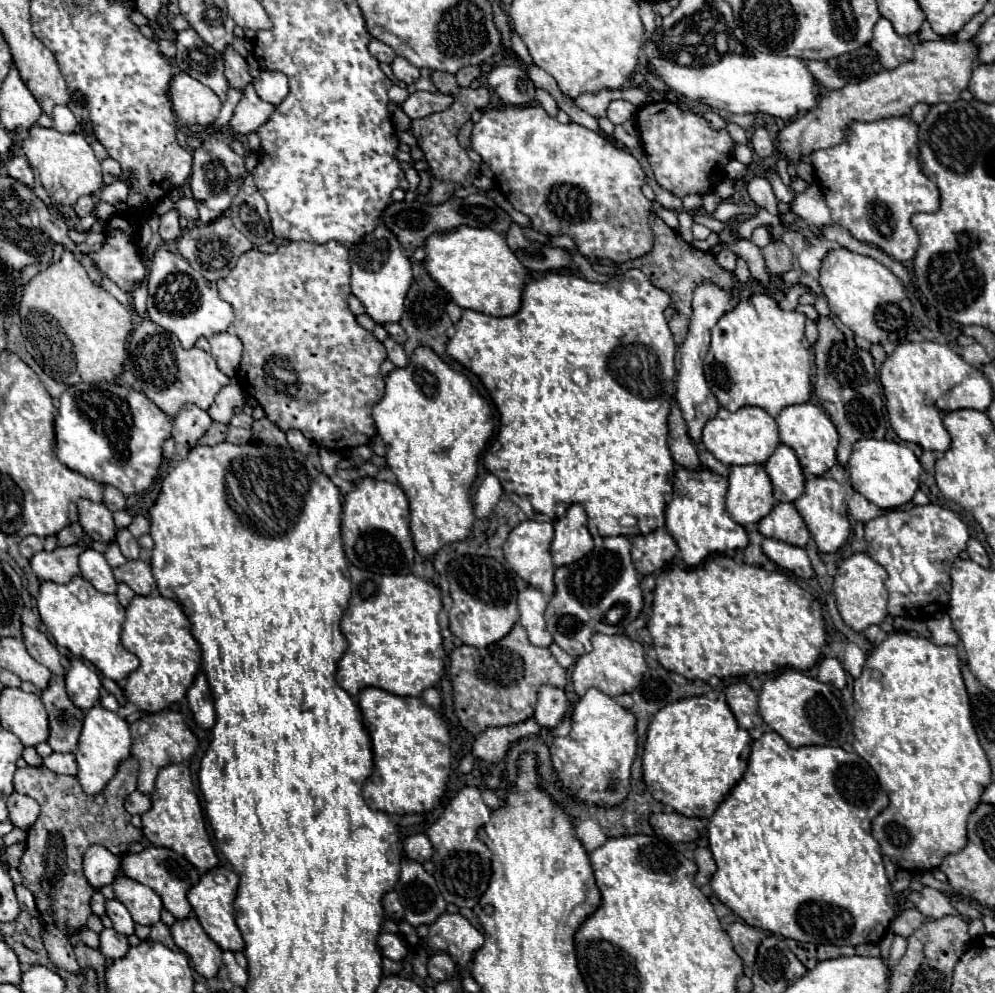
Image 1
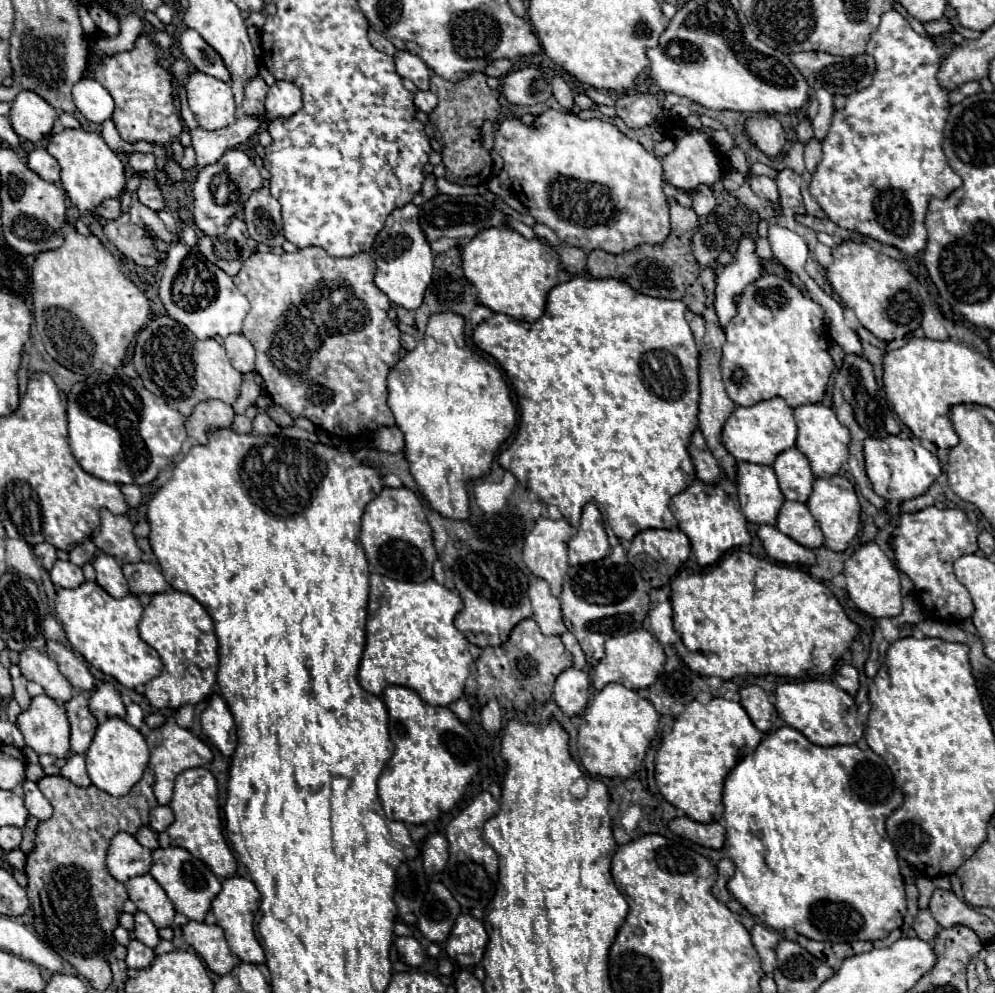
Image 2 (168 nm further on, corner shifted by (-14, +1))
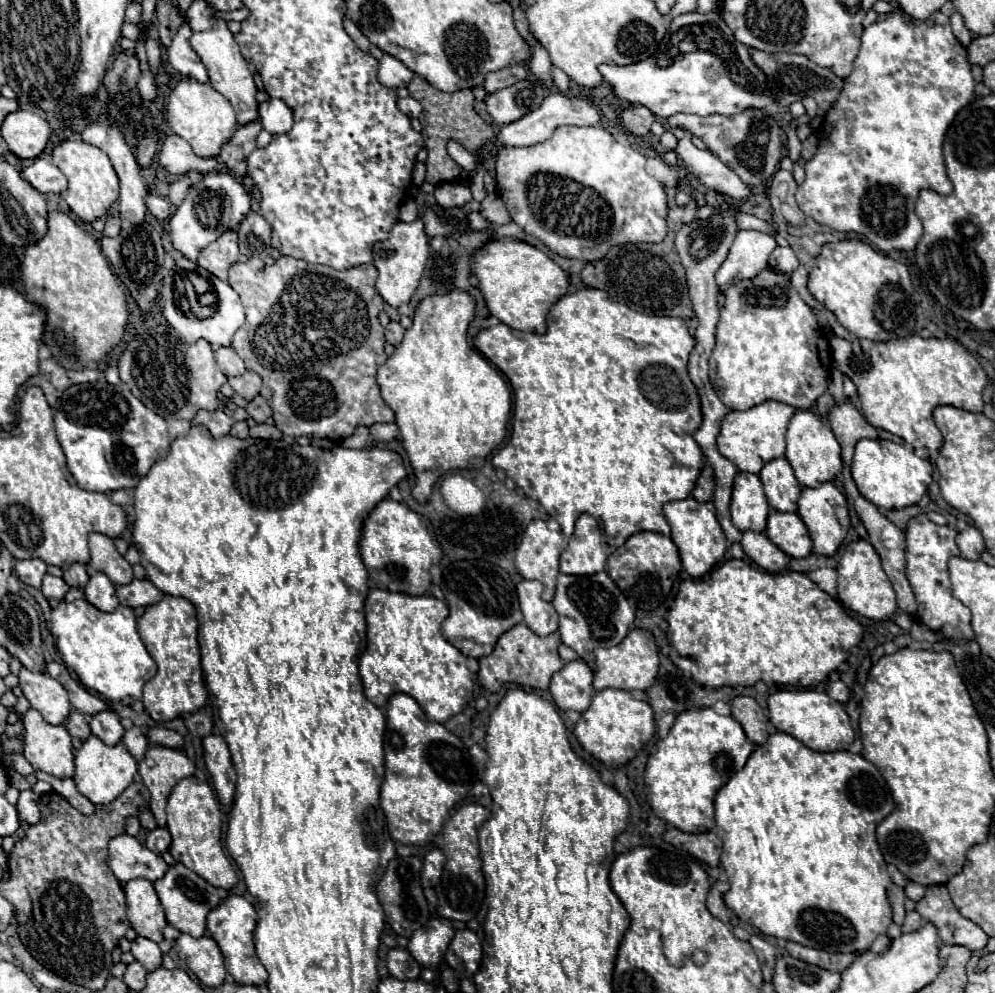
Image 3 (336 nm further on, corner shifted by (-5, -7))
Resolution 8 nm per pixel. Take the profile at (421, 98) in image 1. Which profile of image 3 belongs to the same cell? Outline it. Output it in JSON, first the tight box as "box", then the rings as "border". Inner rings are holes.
{"box":[397,97,421,117],"border":[[[405,97],[405,99],[397,99],[397,107],[407,115],[407,117],[419,117],[421,115],[421,103],[415,101],[413,97]]]}

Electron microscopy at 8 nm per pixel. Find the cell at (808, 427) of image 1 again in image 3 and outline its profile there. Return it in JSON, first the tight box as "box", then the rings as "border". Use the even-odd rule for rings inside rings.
{"box":[787,411,841,487],"border":[[[797,411],[787,427],[787,461],[791,463],[795,477],[805,487],[819,487],[825,481],[833,481],[841,471],[841,447],[829,429],[829,425],[811,411]]]}

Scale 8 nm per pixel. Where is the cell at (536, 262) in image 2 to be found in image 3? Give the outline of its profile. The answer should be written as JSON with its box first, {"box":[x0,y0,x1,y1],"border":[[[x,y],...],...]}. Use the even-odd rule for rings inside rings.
{"box":[473,239,569,333],"border":[[[495,239],[485,243],[473,257],[473,273],[479,279],[479,289],[487,301],[487,307],[493,317],[511,329],[527,333],[545,333],[545,317],[559,301],[559,297],[569,293],[569,275],[541,249],[521,243],[521,241],[503,241]]]}

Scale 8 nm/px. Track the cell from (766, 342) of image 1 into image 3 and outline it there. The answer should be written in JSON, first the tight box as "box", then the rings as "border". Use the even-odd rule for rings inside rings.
{"box":[709,269,829,411],"border":[[[763,269],[763,273],[759,273],[757,277],[753,279],[747,279],[747,281],[739,281],[739,285],[731,285],[725,289],[725,305],[721,307],[721,313],[719,313],[719,323],[717,323],[717,345],[713,349],[712,355],[709,360],[709,377],[713,384],[713,389],[717,393],[717,397],[729,407],[729,409],[735,409],[735,411],[745,411],[745,409],[751,409],[767,399],[775,399],[775,401],[781,401],[781,403],[787,403],[795,409],[809,409],[819,395],[823,395],[827,391],[827,375],[829,375],[829,343],[827,339],[821,335],[821,329],[819,329],[819,323],[817,323],[817,317],[813,313],[813,309],[799,297],[799,293],[791,287],[787,275],[783,273],[777,273],[773,269]]]}

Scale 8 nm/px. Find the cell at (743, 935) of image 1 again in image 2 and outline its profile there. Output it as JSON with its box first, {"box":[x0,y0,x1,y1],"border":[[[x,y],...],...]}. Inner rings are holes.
{"box":[750,925,780,977],"border":[[[754,925],[752,931],[750,931],[750,935],[752,935],[752,943],[754,943],[754,947],[756,947],[756,951],[758,951],[760,959],[762,959],[762,969],[770,977],[772,969],[776,965],[774,947],[780,941],[780,935],[776,931],[764,927],[764,925]]]}

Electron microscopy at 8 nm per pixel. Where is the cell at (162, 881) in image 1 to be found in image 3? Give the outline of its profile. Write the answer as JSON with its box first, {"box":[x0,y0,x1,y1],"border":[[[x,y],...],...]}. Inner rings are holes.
{"box":[155,863,221,937],"border":[[[181,863],[169,867],[167,875],[163,879],[155,881],[155,891],[157,891],[159,899],[161,899],[163,909],[165,909],[167,923],[171,927],[179,929],[181,933],[189,933],[191,937],[201,937],[205,933],[207,913],[211,909],[219,907],[219,903],[221,903],[221,897],[217,895],[217,889],[213,885],[209,885],[197,873],[193,873],[191,869],[187,869],[185,865],[181,865]]]}

